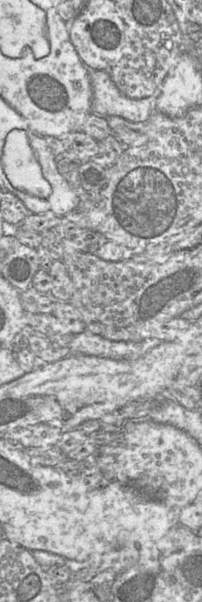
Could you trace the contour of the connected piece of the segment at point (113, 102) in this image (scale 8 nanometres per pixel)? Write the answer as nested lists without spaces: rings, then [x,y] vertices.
[[[88,68],[92,85],[92,112],[120,116],[131,122],[146,122],[154,111],[154,97],[133,99],[125,96],[105,70]]]

